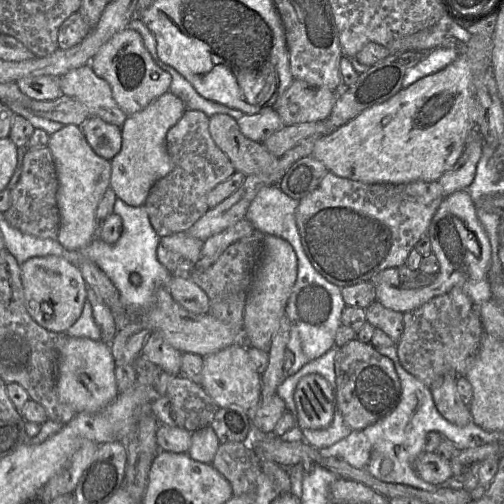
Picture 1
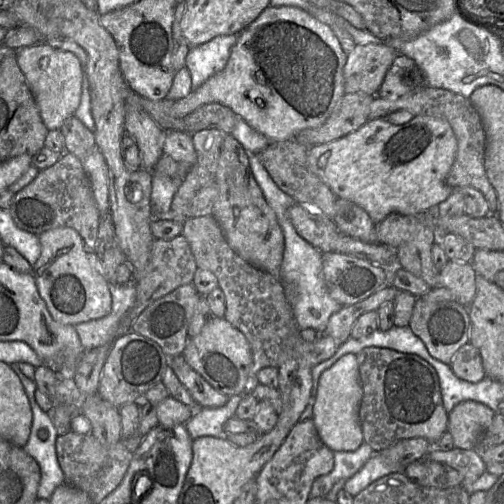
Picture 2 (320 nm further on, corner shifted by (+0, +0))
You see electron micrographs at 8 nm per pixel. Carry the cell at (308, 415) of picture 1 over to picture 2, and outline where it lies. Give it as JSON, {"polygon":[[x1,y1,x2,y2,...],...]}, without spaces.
{"polygon":[[348,353,325,370,314,396,312,420,323,443,333,452,354,451,364,443,359,418,363,389,355,354]]}

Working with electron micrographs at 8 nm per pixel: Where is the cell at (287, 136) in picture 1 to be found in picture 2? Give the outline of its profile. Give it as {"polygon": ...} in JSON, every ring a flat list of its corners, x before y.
{"polygon":[[426,86,419,91,406,94,397,99,384,99,376,96,370,105,369,120,387,118,389,114,399,110,406,110,414,116,441,118,450,124,457,140,457,152,446,179,447,185,453,189,465,186,477,189,484,195,488,202,491,214,496,214,499,207,497,194,487,178,484,167,485,131,481,117,469,98,450,90,430,86]]}

